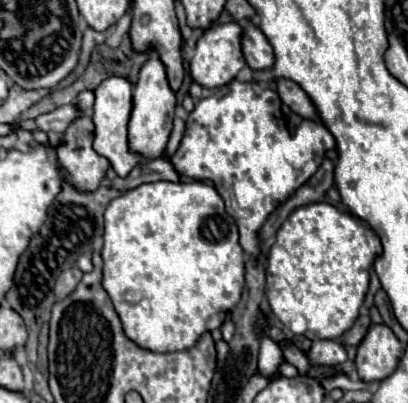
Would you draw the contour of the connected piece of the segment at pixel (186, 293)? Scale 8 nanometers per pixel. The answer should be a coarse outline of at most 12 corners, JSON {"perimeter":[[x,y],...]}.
{"perimeter":[[144,183],[104,213],[124,333],[188,349],[244,289],[212,185]]}

